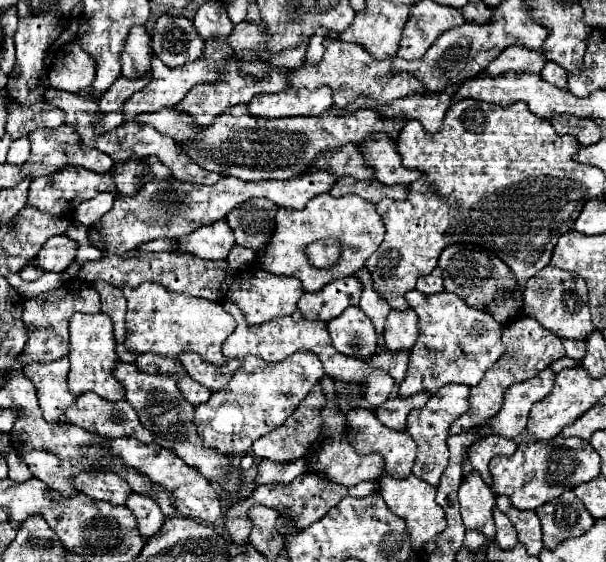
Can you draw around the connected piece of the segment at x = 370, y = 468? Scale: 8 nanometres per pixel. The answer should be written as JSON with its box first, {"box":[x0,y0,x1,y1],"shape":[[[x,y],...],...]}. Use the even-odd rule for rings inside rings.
{"box":[307,375,383,487],"shape":[[[325,375],[321,381],[321,387],[323,387],[323,395],[327,399],[325,407],[319,411],[321,417],[323,417],[323,427],[321,427],[321,435],[307,447],[307,473],[313,473],[313,475],[319,475],[327,481],[333,481],[333,483],[339,483],[339,485],[345,485],[345,487],[353,487],[361,481],[377,481],[381,475],[383,475],[383,455],[377,455],[377,453],[371,453],[371,455],[359,455],[345,439],[345,413],[341,411],[339,407],[339,393],[337,393],[337,385],[335,381]]]}

